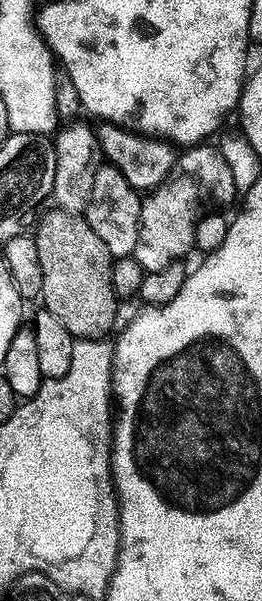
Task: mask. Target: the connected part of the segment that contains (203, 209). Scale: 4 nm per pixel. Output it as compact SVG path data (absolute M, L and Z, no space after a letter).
M192 145L182 152L176 158L171 167L171 172L158 183L156 187L151 188L142 196L140 205L140 227L137 233L137 243L134 251L134 259L140 263L144 272L165 269L165 265L178 263L184 257L183 255L192 254L195 246L195 230L197 221L208 213L218 212L220 209L227 209L234 201L237 189L233 185L233 173L229 170L229 161L221 157L218 146L215 145Z

